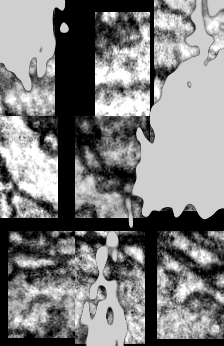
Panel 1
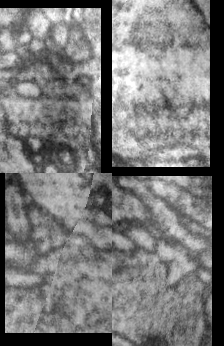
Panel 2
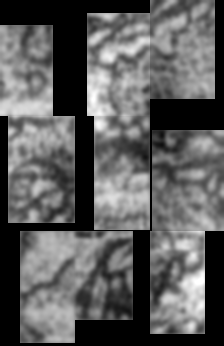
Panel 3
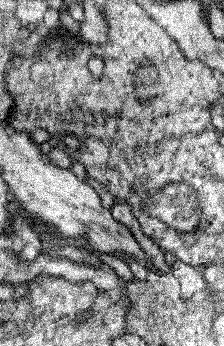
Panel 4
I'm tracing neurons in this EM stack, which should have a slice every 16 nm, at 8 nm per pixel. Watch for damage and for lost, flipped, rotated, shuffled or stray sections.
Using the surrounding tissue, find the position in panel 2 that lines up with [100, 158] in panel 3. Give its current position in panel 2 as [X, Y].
[63, 67]

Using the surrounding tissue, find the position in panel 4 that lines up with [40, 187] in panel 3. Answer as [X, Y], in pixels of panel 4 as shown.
[162, 213]

